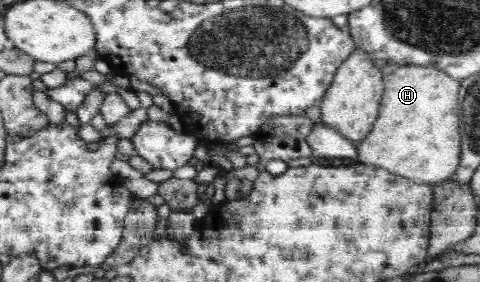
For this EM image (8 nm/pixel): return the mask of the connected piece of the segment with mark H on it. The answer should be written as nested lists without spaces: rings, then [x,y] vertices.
[[[399,66],[392,73],[384,75],[384,94],[380,114],[368,133],[365,141],[356,145],[357,160],[365,166],[377,165],[390,173],[429,185],[447,181],[460,166],[461,147],[459,147],[460,116],[457,115],[459,81],[445,75],[433,66]]]

